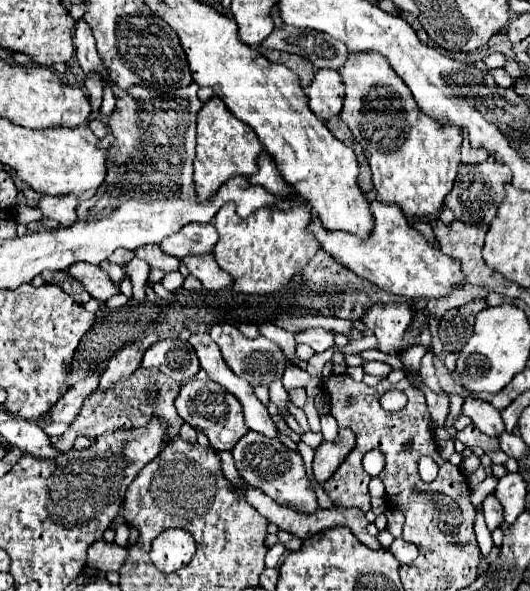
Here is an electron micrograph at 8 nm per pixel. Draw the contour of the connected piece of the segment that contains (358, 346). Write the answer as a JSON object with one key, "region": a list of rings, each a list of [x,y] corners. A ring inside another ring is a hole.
{"region":[[[369,336],[369,338],[361,338],[361,340],[353,340],[349,342],[345,348],[337,348],[341,350],[343,354],[357,354],[357,352],[363,352],[363,350],[369,350],[375,346],[375,338]]]}

